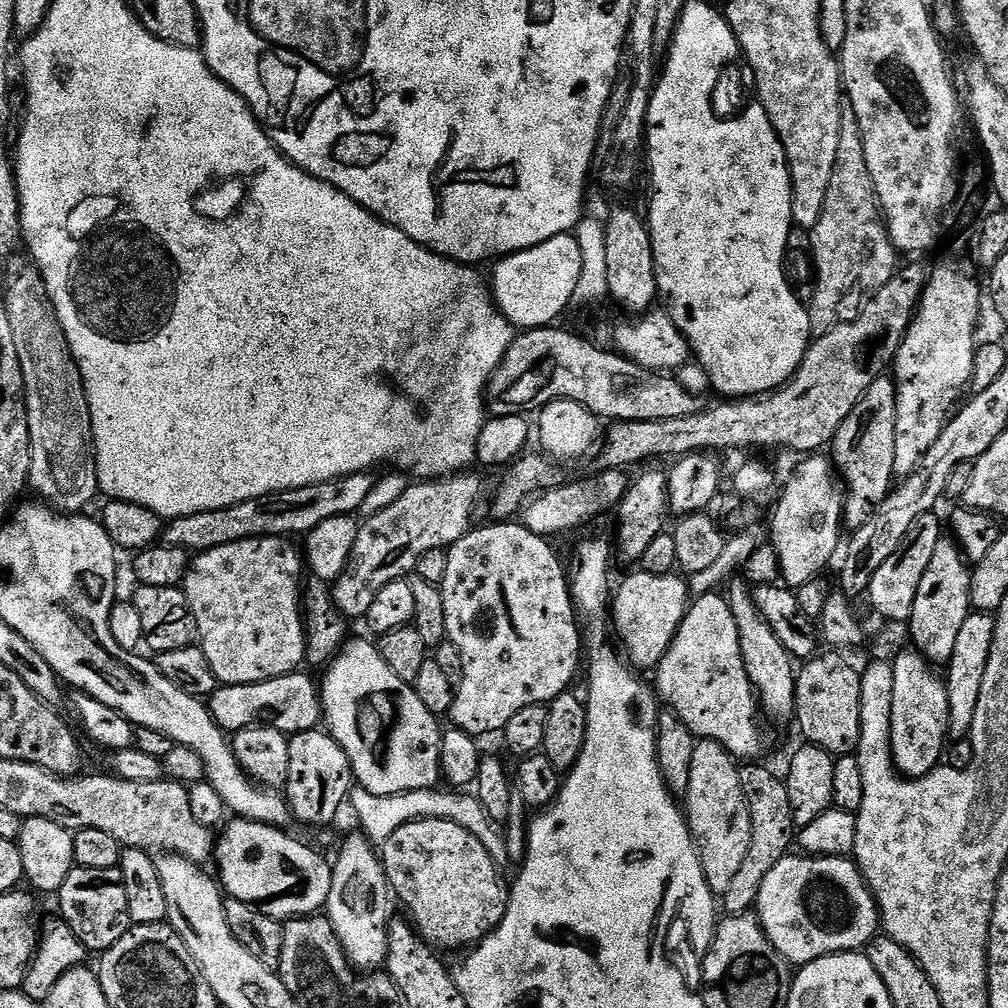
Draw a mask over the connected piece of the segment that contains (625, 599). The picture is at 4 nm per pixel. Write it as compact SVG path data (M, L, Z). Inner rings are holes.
M632 571L621 584L619 581L615 589L610 602L610 620L628 663L637 670L652 670L662 662L670 642L674 642L680 624L686 618L690 603L688 581L683 575L670 572L650 574Z

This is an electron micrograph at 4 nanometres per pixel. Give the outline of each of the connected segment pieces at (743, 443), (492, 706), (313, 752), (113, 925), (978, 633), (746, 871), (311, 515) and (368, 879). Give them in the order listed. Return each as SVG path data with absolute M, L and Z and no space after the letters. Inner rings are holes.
M920 264L901 267L849 324L835 324L826 335L815 337L809 343L798 370L774 392L765 392L762 396L724 398L719 401L721 404L713 408L712 405L705 406L701 412L690 414L687 418L609 423L599 449L599 467L628 470L631 464L655 461L652 460L655 456L679 458L692 452L716 450L712 448L789 448L799 454L816 454L827 449L838 434L838 426L846 422L846 414L858 406L862 394L870 390L883 369L880 367L884 364L884 356L888 362L895 361L896 352L912 325L929 279L929 269Z
M492 522L489 528L473 527L472 531L447 549L448 561L444 564L444 580L439 581L440 593L442 606L446 606L447 639L450 644L452 640L453 646L460 651L460 664L464 667L464 677L461 680L459 677L455 685L456 697L450 713L451 727L460 728L477 738L483 738L487 732L500 734L503 733L506 722L510 722L510 718L514 718L514 714L518 714L522 706L549 705L554 698L558 698L558 694L569 691L573 687L572 679L575 678L576 671L579 668L581 671L582 668L582 624L578 619L578 609L572 598L569 573L566 568L564 572L555 550L548 544L551 543L545 537L532 533L520 522Z
M324 730L295 733L289 739L288 745L290 746L290 774L286 785L286 793L288 792L288 796L286 795L287 807L295 819L297 816L302 823L309 824L312 828L320 828L323 824L330 823L339 814L340 807L343 804L345 807L354 787L352 764L346 758L346 754L340 749L340 743Z
M73 866L66 882L62 882L58 899L59 915L68 923L70 930L78 934L89 953L109 952L114 942L118 942L118 938L122 938L122 934L126 934L133 927L130 901L126 898L126 882L119 867L110 870L86 870Z
M969 612L966 623L961 626L958 638L954 645L954 654L950 654L946 665L946 683L948 697L950 698L950 722L949 733L956 738L964 738L971 733L974 714L978 710L978 694L982 694L982 678L986 674L986 662L990 662L990 646L994 646L994 630L996 629L996 617L991 612Z
M748 762L745 763L748 765L743 765L740 768L742 790L746 794L746 802L750 806L750 830L752 833L750 834L750 850L742 862L742 867L739 868L737 876L730 881L730 887L722 893L722 908L729 916L742 916L755 909L756 899L762 890L762 882L766 882L766 874L770 874L770 870L774 870L774 866L778 866L778 862L782 862L782 858L793 851L794 837L798 832L794 814L790 810L790 794L786 794L783 779L779 775L776 777L766 765L756 763L760 762Z
M371 471L355 472L346 474L338 478L330 478L326 482L318 482L310 486L298 486L294 490L282 490L281 492L271 492L262 494L258 498L250 498L246 502L238 502L238 506L226 506L222 510L206 510L198 514L183 516L177 520L167 521L163 543L179 548L187 548L189 551L202 553L214 546L226 546L230 542L242 542L250 538L262 538L263 536L282 536L285 538L295 537L295 532L306 534L318 526L321 522L326 522L329 518L338 516L355 517L359 513L362 502L377 483L377 477Z
M363 834L346 837L332 864L326 915L338 934L344 953L357 969L376 970L388 959L388 896L390 900L384 862L372 841Z

